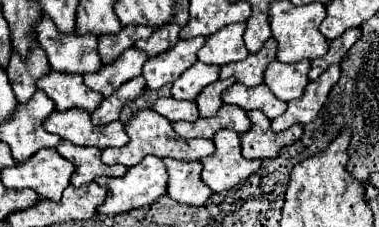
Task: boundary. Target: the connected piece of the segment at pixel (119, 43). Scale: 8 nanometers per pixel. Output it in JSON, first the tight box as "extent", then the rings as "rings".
{"extent":[98,27,152,65],"rings":[[[122,27],[122,33],[114,35],[114,37],[102,37],[98,39],[98,53],[104,65],[114,63],[126,49],[134,47],[136,41],[146,39],[152,35],[152,29],[146,27],[138,27],[138,29],[126,29]]]}

